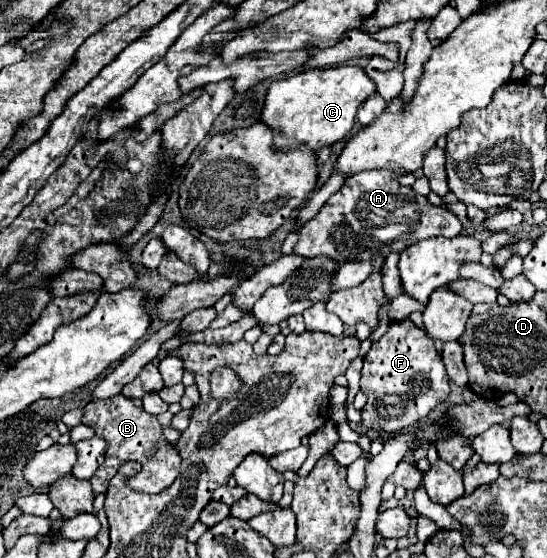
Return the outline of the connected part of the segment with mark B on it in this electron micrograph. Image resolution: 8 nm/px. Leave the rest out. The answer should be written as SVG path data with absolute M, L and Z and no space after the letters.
M114 395L110 399L102 401L90 401L84 407L82 423L92 427L96 435L100 435L108 443L106 461L102 467L92 475L90 483L94 489L94 495L106 493L106 487L110 479L118 473L120 465L126 461L138 461L142 465L142 471L128 480L128 486L140 493L160 493L170 487L170 483L178 477L180 471L180 455L174 445L170 445L162 433L162 427L156 417L142 411L140 399L128 399L124 395Z

